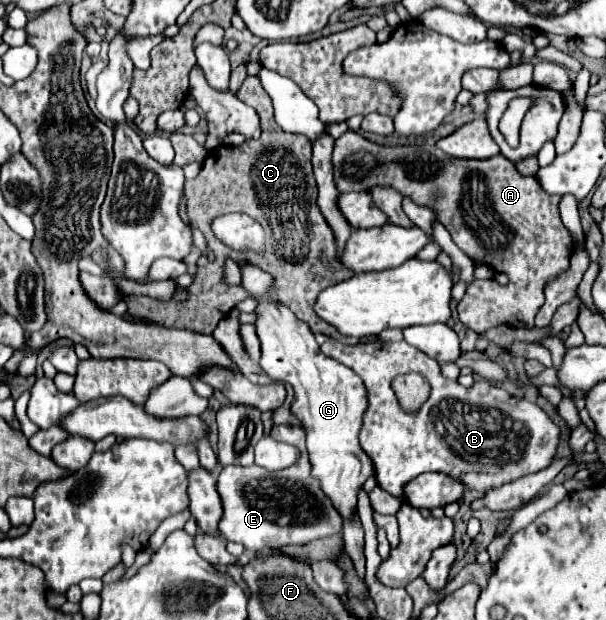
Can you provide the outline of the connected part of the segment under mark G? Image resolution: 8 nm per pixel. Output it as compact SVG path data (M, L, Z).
M239 264L241 268L241 284L245 290L249 290L255 300L259 302L257 306L257 314L259 314L259 320L255 324L257 328L257 336L261 340L261 368L267 372L267 376L271 380L277 380L277 382L289 382L295 390L295 400L291 404L291 412L301 420L303 424L303 430L307 434L307 450L309 450L309 460L313 464L313 476L321 480L321 488L325 490L325 494L329 496L329 500L333 502L333 506L341 512L343 518L349 518L355 508L357 508L357 490L365 484L365 480L369 476L375 474L375 468L371 464L371 458L365 456L363 448L359 446L359 430L361 430L361 418L363 418L363 412L367 408L367 392L365 392L365 386L361 382L361 378L351 372L351 368L343 366L341 362L325 356L321 350L319 350L319 344L315 342L313 338L313 332L309 330L309 326L295 318L295 314L281 302L269 298L269 286L271 286L271 276L251 264Z

